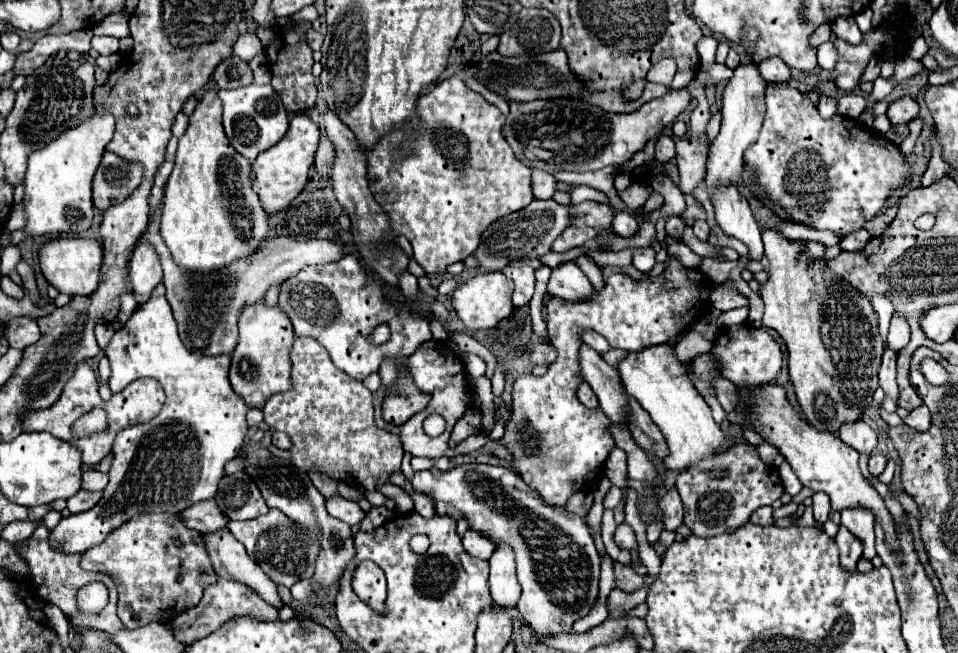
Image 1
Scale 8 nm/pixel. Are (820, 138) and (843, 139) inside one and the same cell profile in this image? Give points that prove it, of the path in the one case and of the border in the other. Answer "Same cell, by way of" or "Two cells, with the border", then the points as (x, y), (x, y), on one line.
Same cell, by way of (832, 142)

